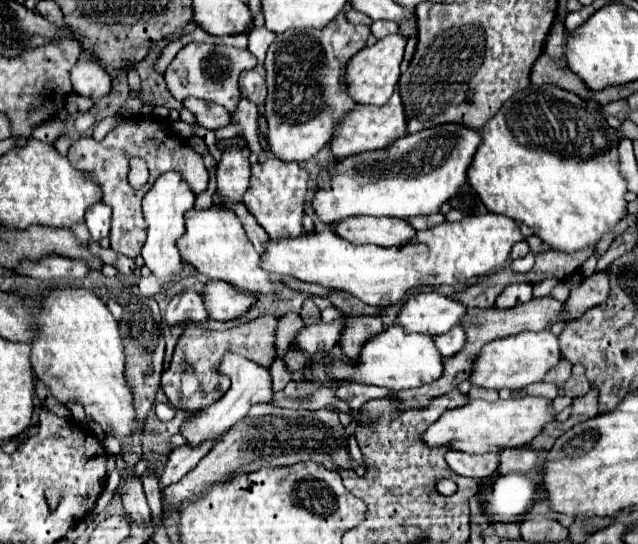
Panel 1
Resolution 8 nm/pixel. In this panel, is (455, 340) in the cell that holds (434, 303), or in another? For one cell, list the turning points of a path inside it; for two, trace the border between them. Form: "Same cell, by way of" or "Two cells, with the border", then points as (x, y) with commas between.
Two cells, with the border (434, 337), (441, 334), (446, 334), (447, 332), (449, 332), (449, 330), (451, 330), (451, 328), (460, 325)

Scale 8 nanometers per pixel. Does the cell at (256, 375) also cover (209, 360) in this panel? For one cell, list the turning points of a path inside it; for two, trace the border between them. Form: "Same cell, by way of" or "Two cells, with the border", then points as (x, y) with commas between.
Two cells, with the border (230, 388), (230, 378), (218, 371), (219, 362), (222, 361), (222, 357), (226, 353), (239, 353), (242, 357), (251, 360), (251, 362), (270, 369)

